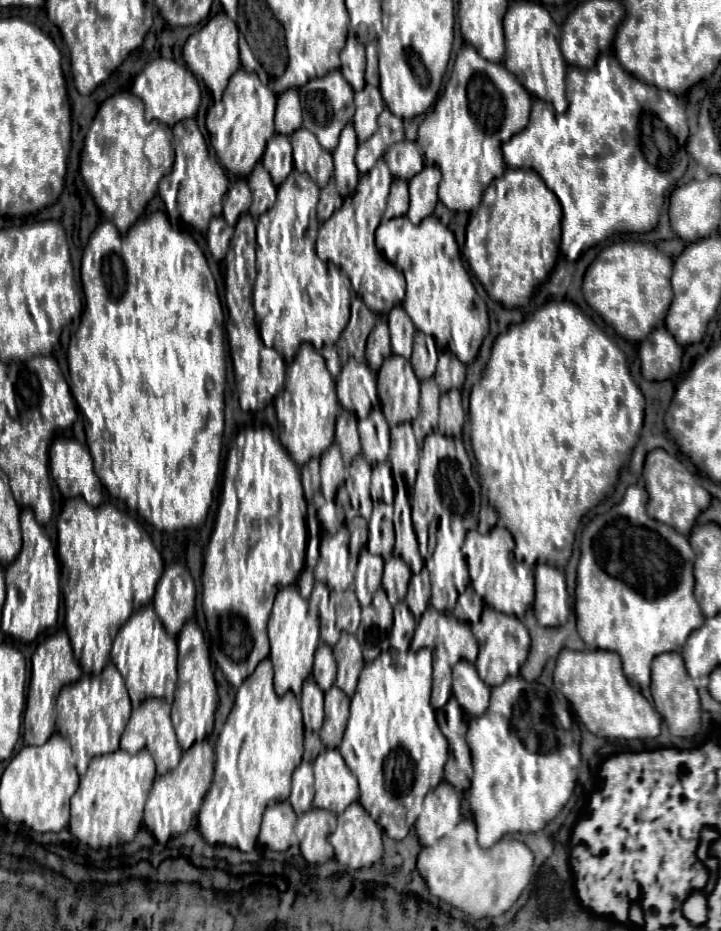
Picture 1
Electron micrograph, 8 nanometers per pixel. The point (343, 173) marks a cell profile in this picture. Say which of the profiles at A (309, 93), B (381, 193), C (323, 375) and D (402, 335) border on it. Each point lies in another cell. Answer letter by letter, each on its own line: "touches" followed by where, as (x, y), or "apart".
A: touches (339, 135)
B: touches (355, 189)
C: apart
D: apart

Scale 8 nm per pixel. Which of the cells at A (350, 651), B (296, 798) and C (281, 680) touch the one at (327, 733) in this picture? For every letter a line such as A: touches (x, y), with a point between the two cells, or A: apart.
A: touches (342, 690)
B: apart
C: apart

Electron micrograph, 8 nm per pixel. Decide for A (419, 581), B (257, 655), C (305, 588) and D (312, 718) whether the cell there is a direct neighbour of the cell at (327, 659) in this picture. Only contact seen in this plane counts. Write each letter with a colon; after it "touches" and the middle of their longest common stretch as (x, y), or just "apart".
A: apart
B: apart
C: apart
D: touches (317, 683)

